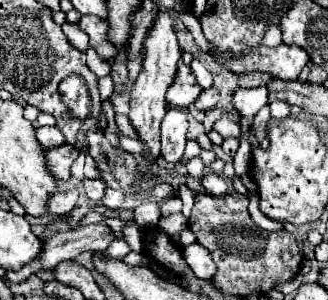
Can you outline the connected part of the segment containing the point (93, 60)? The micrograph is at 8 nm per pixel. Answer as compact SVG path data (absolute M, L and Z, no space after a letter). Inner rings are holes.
M88 48L86 56L88 56L88 68L90 68L98 78L104 78L104 76L110 74L110 62L100 60L98 54L94 52L94 48Z

